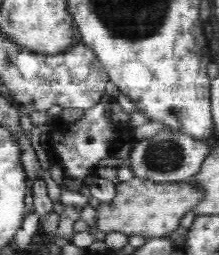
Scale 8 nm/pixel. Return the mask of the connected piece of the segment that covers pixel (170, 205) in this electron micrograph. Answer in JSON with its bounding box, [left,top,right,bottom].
[97,177,203,238]

